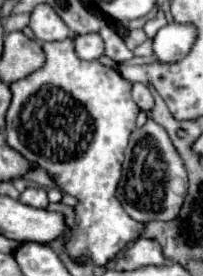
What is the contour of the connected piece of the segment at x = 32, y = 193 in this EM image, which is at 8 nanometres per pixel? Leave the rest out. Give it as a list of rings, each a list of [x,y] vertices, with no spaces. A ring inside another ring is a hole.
[[[28,187],[22,195],[20,195],[20,201],[24,205],[32,205],[32,207],[38,207],[38,209],[46,209],[48,207],[48,195],[44,189],[40,187]]]

